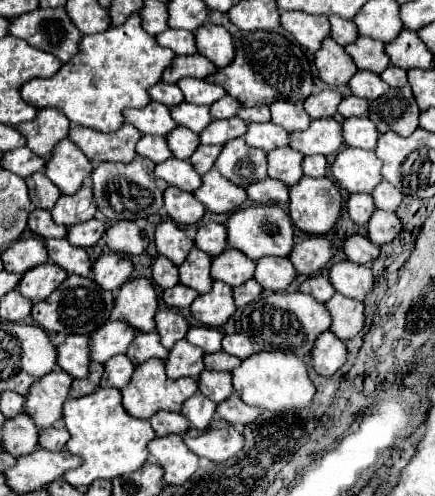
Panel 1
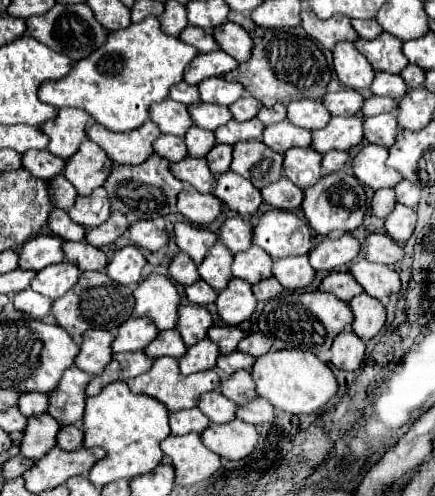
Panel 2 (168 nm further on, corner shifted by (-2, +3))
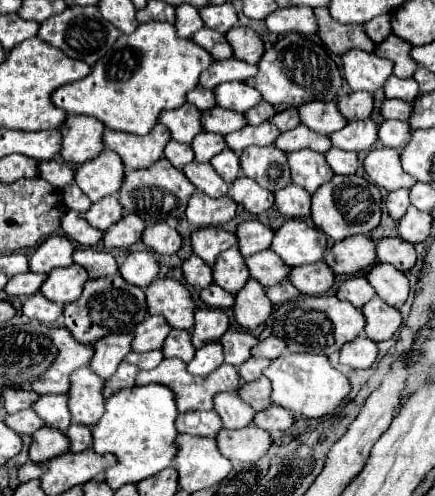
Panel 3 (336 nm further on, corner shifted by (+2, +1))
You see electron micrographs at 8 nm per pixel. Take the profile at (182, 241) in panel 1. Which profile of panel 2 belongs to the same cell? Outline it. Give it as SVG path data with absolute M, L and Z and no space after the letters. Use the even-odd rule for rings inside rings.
M175 223L175 239L181 251L185 251L187 255L191 255L191 259L199 265L207 253L209 247L213 247L217 243L217 233L203 229L203 227L195 227L191 223Z

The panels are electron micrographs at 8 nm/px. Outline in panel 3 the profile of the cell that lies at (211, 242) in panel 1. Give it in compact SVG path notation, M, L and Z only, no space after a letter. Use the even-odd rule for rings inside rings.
M245 221L237 225L235 235L237 235L237 249L243 253L243 257L249 257L257 251L269 249L273 239L273 229L269 229L259 221Z

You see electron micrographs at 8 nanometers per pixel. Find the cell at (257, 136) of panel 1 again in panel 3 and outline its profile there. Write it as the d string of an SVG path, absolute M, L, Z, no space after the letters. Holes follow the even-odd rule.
M297 125L295 129L289 129L289 131L281 133L275 139L275 147L283 149L285 153L299 151L299 149L311 149L311 151L325 153L327 149L331 149L331 141L329 141L327 135L319 135L305 125Z

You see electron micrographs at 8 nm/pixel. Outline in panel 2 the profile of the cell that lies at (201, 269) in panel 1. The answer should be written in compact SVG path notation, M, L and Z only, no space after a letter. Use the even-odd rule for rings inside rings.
M219 241L211 251L207 251L207 259L199 265L199 275L203 281L207 281L217 291L223 291L223 287L229 285L233 273L231 273L233 253Z

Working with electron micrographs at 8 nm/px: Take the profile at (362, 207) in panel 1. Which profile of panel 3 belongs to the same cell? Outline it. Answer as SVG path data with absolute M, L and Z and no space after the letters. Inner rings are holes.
M399 189L399 191L391 191L387 193L385 197L385 207L387 207L387 213L399 221L403 217L403 213L407 211L409 207L409 191L407 189Z

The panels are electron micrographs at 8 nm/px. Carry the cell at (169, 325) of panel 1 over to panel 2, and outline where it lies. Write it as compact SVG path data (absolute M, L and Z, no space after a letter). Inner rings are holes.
M183 305L179 309L179 325L177 331L181 333L187 347L199 343L207 337L207 331L213 327L213 317L203 305Z

